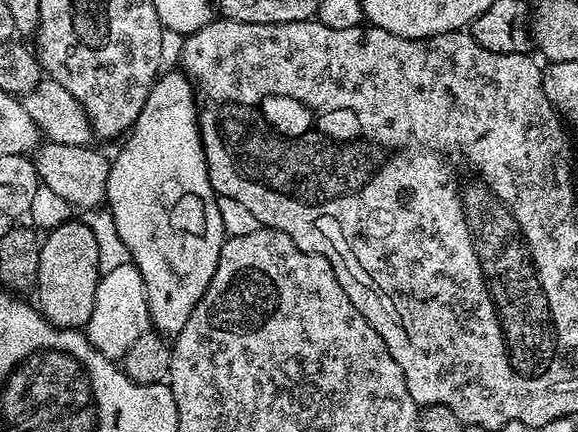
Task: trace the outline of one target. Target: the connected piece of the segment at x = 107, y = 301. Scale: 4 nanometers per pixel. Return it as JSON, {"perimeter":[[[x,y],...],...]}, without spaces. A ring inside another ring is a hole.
{"perimeter":[[[126,265],[112,272],[101,275],[96,288],[96,304],[92,308],[92,316],[84,328],[84,333],[93,344],[95,350],[111,360],[120,360],[140,336],[150,329],[150,309],[146,303],[146,286],[137,266]]]}

